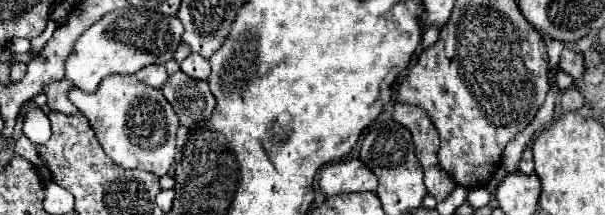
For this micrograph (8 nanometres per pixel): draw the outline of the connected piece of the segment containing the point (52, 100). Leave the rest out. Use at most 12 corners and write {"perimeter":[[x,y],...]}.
{"perimeter":[[67,79],[45,87],[47,107],[65,115],[79,115],[67,99],[73,83]]}

